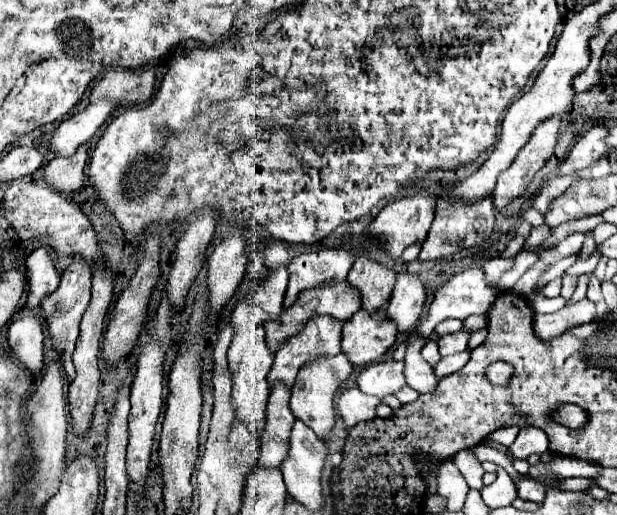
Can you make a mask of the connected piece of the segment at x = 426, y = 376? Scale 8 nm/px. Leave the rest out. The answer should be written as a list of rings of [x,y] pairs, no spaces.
[[[414,338],[406,350],[406,370],[404,376],[408,380],[408,386],[414,388],[418,394],[428,394],[438,386],[438,378],[432,370],[432,366],[428,366],[428,362],[424,362],[420,348],[426,344],[426,338]]]

